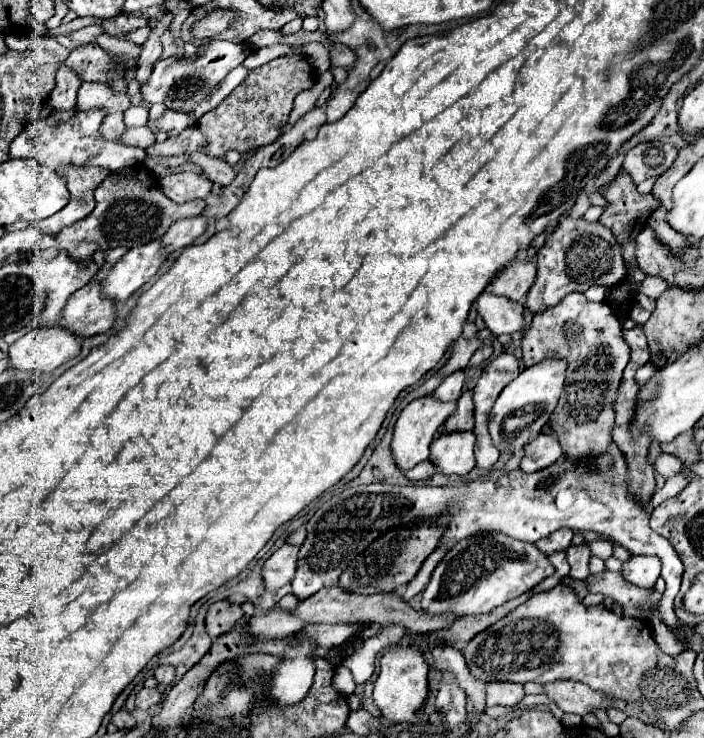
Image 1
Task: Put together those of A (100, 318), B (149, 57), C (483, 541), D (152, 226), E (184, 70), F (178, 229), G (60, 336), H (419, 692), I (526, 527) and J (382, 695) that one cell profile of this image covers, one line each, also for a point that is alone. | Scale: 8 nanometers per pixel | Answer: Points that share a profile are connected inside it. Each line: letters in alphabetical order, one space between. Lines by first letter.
A
B
C
D
E
F
G
H J
I

